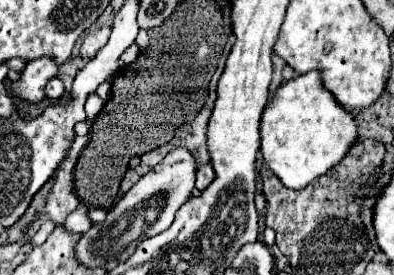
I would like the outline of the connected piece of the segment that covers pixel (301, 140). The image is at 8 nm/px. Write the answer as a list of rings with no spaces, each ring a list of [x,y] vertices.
[[[308,72],[276,90],[260,120],[262,158],[286,188],[300,190],[336,166],[358,140],[354,112],[346,112],[322,84],[320,72]]]

